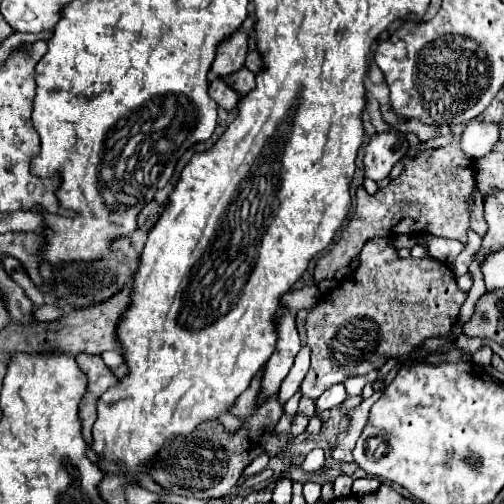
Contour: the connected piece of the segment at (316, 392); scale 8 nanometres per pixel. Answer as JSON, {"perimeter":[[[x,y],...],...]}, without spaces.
{"perimeter":[[[374,237],[372,241],[368,241],[368,243],[364,245],[362,253],[360,253],[360,259],[362,259],[360,269],[352,271],[346,279],[342,279],[336,289],[332,289],[330,293],[322,295],[320,301],[318,301],[318,305],[316,305],[316,307],[310,311],[310,315],[306,317],[306,345],[308,345],[310,351],[312,351],[312,363],[310,363],[310,369],[308,369],[308,373],[306,373],[306,377],[304,377],[300,389],[302,389],[302,395],[304,395],[304,397],[310,397],[310,399],[314,399],[314,401],[316,401],[326,389],[330,389],[332,385],[344,383],[346,379],[350,379],[350,377],[354,377],[354,375],[366,375],[366,373],[374,371],[378,365],[384,365],[386,359],[390,359],[390,357],[402,357],[404,353],[410,353],[410,351],[412,351],[416,345],[420,345],[424,339],[428,339],[428,337],[438,337],[438,335],[448,333],[450,327],[454,325],[454,321],[458,319],[458,311],[460,311],[460,307],[462,307],[462,303],[464,303],[464,299],[466,299],[466,293],[460,291],[458,285],[456,285],[454,271],[452,271],[446,263],[442,263],[442,261],[438,261],[438,259],[432,259],[432,257],[422,259],[422,261],[416,261],[414,257],[406,257],[406,259],[404,259],[404,257],[398,255],[398,251],[394,249],[394,245],[392,245],[392,241],[390,241],[388,237]]]}

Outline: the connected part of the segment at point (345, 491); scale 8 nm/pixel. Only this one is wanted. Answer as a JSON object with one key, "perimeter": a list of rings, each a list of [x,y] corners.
{"perimeter":[[[340,473],[338,477],[336,477],[336,481],[334,481],[334,493],[336,493],[336,499],[340,499],[340,497],[346,497],[346,495],[350,495],[352,493],[352,477],[350,475],[346,475],[346,473]]]}

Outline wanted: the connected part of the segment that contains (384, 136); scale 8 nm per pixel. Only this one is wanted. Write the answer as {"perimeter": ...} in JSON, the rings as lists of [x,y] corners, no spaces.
{"perimeter":[[[376,133],[372,141],[366,145],[364,155],[364,167],[366,177],[372,181],[386,179],[394,167],[396,161],[400,161],[406,153],[408,143],[400,139],[396,133]]]}

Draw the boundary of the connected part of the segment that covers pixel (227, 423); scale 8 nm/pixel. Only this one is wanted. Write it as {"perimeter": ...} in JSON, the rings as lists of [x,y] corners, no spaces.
{"perimeter":[[[226,415],[226,417],[220,417],[220,423],[232,435],[232,433],[236,433],[244,425],[244,419],[242,417],[234,417],[234,415]]]}

